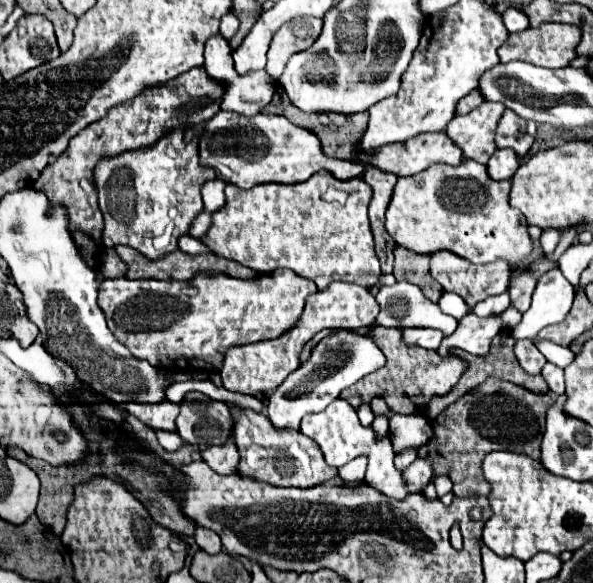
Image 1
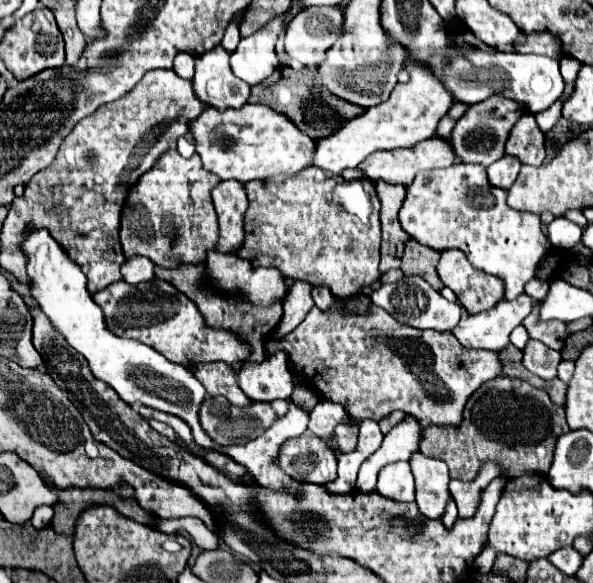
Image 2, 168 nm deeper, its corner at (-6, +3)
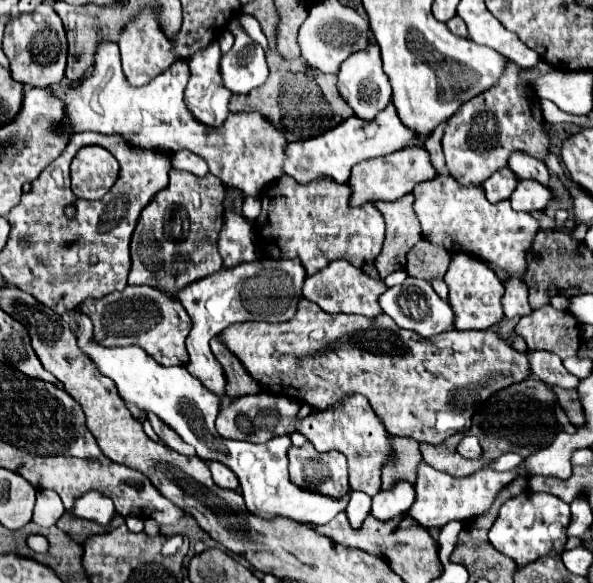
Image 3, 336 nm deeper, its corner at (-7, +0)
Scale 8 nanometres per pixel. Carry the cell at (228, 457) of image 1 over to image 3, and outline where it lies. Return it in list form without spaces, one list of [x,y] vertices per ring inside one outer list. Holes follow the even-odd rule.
[[[208,462],[210,470],[212,470],[212,478],[218,486],[224,486],[228,490],[240,490],[240,482],[236,478],[236,474],[232,474],[232,470],[228,470],[224,464],[220,462]]]

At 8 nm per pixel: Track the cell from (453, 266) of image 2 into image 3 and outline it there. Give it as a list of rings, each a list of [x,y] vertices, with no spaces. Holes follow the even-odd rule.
[[[452,254],[444,282],[448,284],[450,290],[448,302],[456,310],[458,330],[488,330],[490,326],[500,322],[500,318],[504,318],[502,304],[500,304],[500,298],[504,294],[504,284],[488,264],[468,254]]]

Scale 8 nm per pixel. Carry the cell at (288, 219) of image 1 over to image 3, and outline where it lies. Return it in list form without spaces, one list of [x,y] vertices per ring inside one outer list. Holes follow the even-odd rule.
[[[288,174],[268,184],[260,192],[262,212],[254,220],[256,242],[260,254],[272,260],[298,258],[312,276],[334,260],[348,260],[356,268],[374,264],[384,242],[384,216],[372,202],[350,206],[352,190],[348,184],[332,182],[322,176],[308,184],[300,184]]]

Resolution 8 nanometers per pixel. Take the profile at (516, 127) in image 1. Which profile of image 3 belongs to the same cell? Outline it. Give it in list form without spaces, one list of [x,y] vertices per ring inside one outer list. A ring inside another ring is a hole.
[[[512,152],[510,160],[508,160],[508,166],[512,168],[512,172],[516,174],[518,180],[530,178],[530,180],[538,180],[540,184],[548,186],[550,174],[548,174],[546,164],[540,158],[532,156],[528,152]]]

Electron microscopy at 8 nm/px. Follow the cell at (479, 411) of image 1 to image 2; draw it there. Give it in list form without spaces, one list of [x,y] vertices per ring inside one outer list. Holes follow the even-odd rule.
[[[497,377],[483,383],[475,395],[469,397],[461,427],[427,427],[419,451],[445,461],[451,479],[461,481],[473,481],[479,465],[487,459],[499,461],[503,473],[509,477],[525,473],[547,475],[555,443],[567,429],[565,409],[555,405],[547,391],[531,387],[521,379]]]

